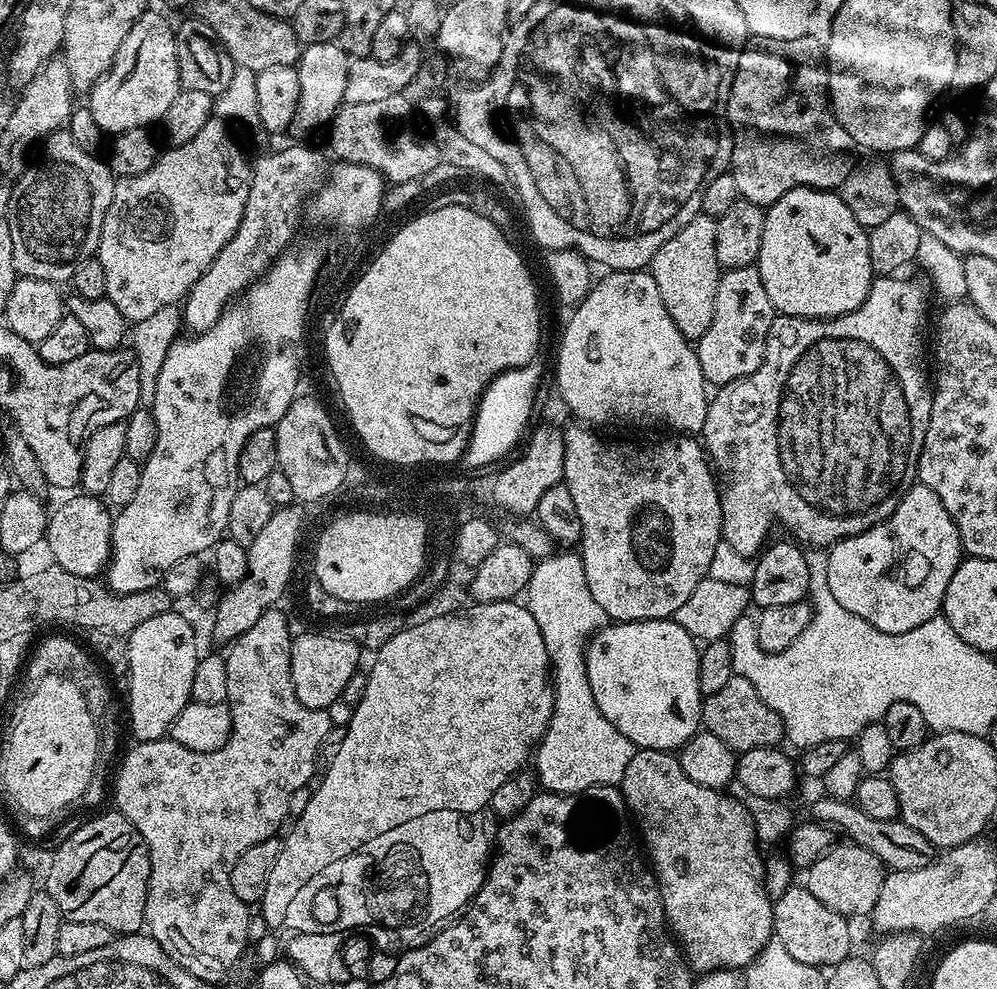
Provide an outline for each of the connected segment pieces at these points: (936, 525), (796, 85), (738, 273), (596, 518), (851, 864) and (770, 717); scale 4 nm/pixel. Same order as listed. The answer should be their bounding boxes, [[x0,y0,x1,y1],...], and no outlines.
[[827,482,962,634],[728,38,854,206],[694,266,773,386],[562,422,722,621],[806,842,886,918],[700,674,785,754]]

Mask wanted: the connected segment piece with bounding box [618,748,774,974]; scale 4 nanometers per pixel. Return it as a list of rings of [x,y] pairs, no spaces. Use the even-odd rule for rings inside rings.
[[[649,748],[639,749],[626,766],[626,774],[618,785],[624,794],[638,832],[648,843],[647,855],[660,885],[660,897],[664,903],[664,919],[668,921],[671,935],[678,941],[682,955],[697,973],[717,970],[744,970],[756,959],[756,955],[773,939],[772,906],[766,886],[754,886],[752,876],[736,872],[730,862],[714,852],[714,842],[720,838],[720,816],[730,814],[730,804],[726,802],[727,791],[719,788],[698,786],[691,778],[686,778],[679,759],[673,753],[659,752]]]

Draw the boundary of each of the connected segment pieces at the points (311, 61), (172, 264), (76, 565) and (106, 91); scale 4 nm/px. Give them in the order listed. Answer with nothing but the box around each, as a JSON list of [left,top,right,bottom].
[[290,42,350,138],[98,118,252,322],[46,495,114,578],[86,10,180,134]]

